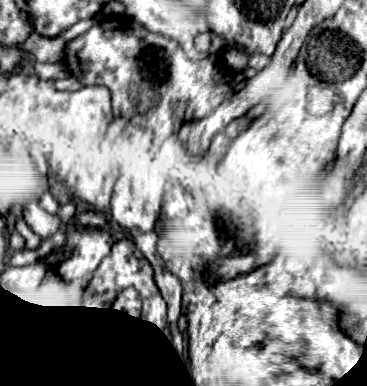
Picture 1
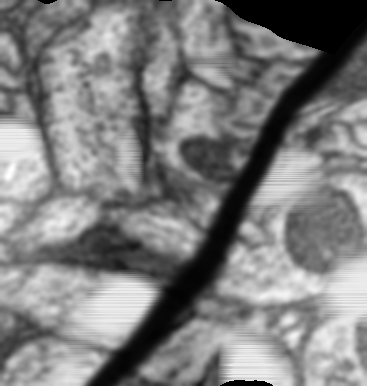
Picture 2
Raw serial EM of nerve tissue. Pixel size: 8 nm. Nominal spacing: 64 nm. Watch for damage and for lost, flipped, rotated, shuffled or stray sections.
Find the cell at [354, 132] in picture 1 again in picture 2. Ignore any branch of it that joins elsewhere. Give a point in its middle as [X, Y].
[180, 360]

